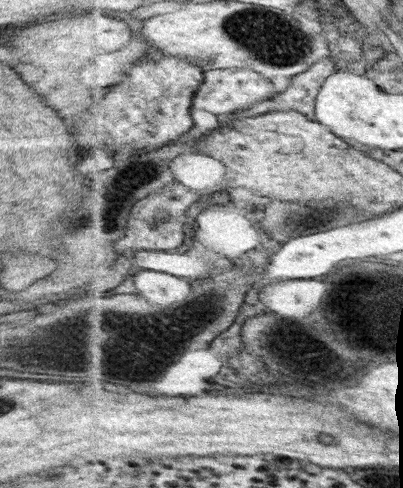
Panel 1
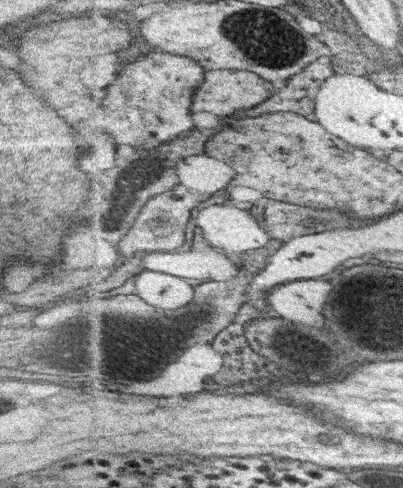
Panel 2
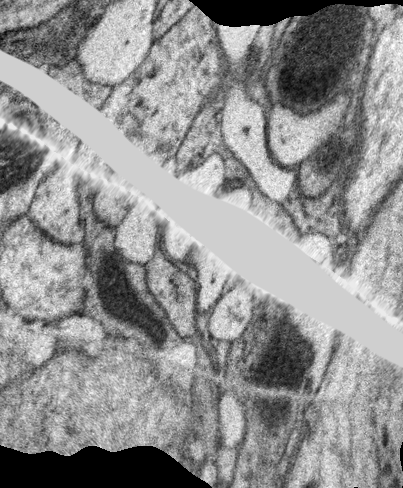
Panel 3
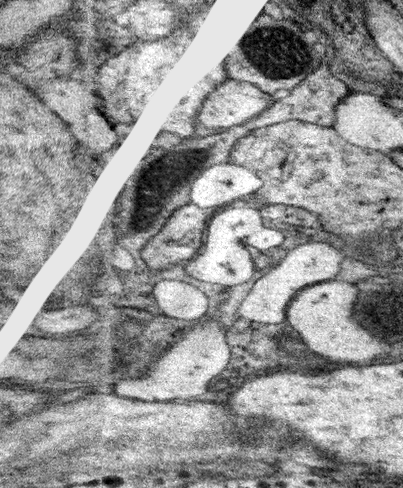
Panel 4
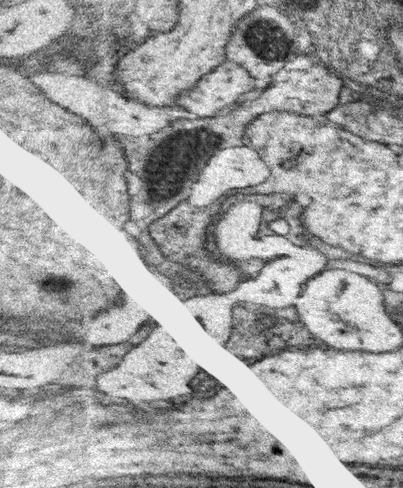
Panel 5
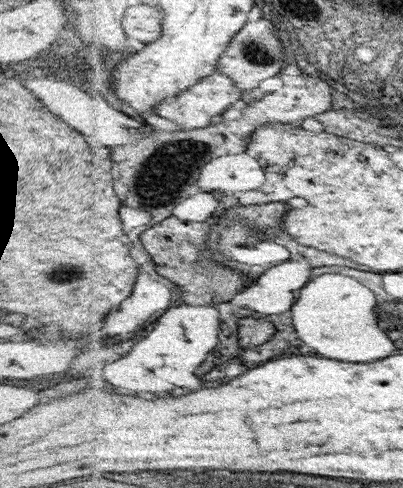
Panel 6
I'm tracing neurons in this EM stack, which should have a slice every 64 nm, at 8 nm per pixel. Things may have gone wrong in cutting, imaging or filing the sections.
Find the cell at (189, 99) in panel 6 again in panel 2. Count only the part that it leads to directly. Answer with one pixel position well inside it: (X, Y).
(226, 92)

